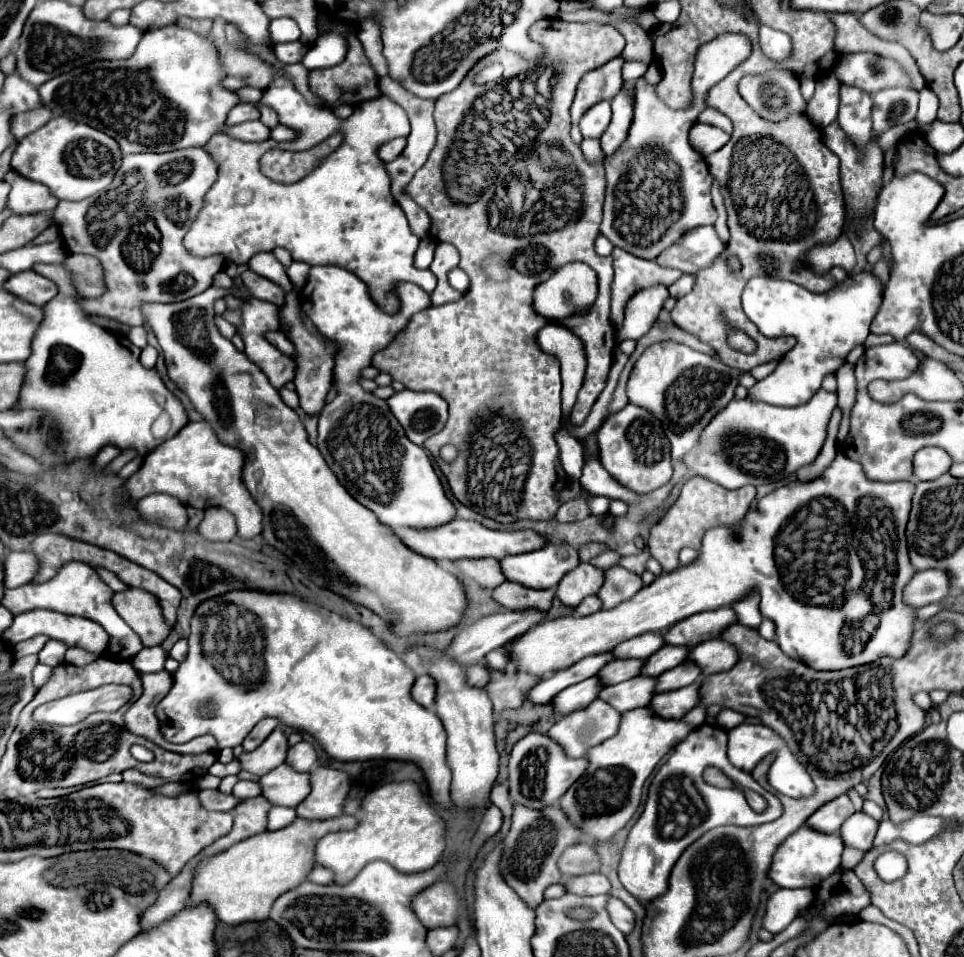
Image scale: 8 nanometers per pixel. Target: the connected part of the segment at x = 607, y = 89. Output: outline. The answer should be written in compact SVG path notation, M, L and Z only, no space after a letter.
M615 57L607 65L595 69L595 71L589 71L581 79L575 101L571 105L571 123L573 125L577 125L579 119L583 117L583 113L587 109L591 109L595 103L611 101L621 91L621 87L623 87L621 65L623 65L623 57Z

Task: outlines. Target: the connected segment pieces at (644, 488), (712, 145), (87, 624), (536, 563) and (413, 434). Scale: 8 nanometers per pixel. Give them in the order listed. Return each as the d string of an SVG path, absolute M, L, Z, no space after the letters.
M627 405L619 413L611 415L597 433L599 461L605 471L623 487L643 495L659 489L671 479L671 455L669 441L659 425L659 421L643 407Z
M695 123L691 127L689 139L691 139L691 145L693 145L695 151L699 151L701 155L707 155L707 153L721 149L729 141L729 135L721 129L717 129L717 127Z
M25 611L25 613L19 613L13 617L13 623L9 629L3 631L1 639L15 645L19 641L25 641L33 635L49 635L51 639L57 639L57 641L63 641L67 647L79 647L79 649L85 649L93 655L103 655L105 649L107 649L107 643L109 643L109 637L105 633L105 629L99 627L99 623L91 621L91 619L83 619L83 617L71 617L71 615L61 615L61 613L55 613L55 611Z
M549 543L545 549L501 559L501 571L507 581L515 581L533 589L549 589L555 587L577 563L577 549L567 543Z
M403 389L389 397L387 405L415 445L423 445L447 421L447 403L433 391Z

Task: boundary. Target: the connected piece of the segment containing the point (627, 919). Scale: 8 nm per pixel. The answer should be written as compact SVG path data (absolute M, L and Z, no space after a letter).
M609 899L607 901L607 913L611 917L611 921L627 935L631 933L633 925L635 925L635 915L631 913L631 909L627 909L627 905L623 905L619 899Z

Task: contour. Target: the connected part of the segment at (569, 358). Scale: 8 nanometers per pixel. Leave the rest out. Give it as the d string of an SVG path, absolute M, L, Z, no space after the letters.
M557 323L545 325L537 335L537 343L545 353L555 355L561 363L563 413L569 413L573 409L577 391L581 389L583 377L585 377L585 367L587 367L585 347L575 333L571 333L569 329Z

